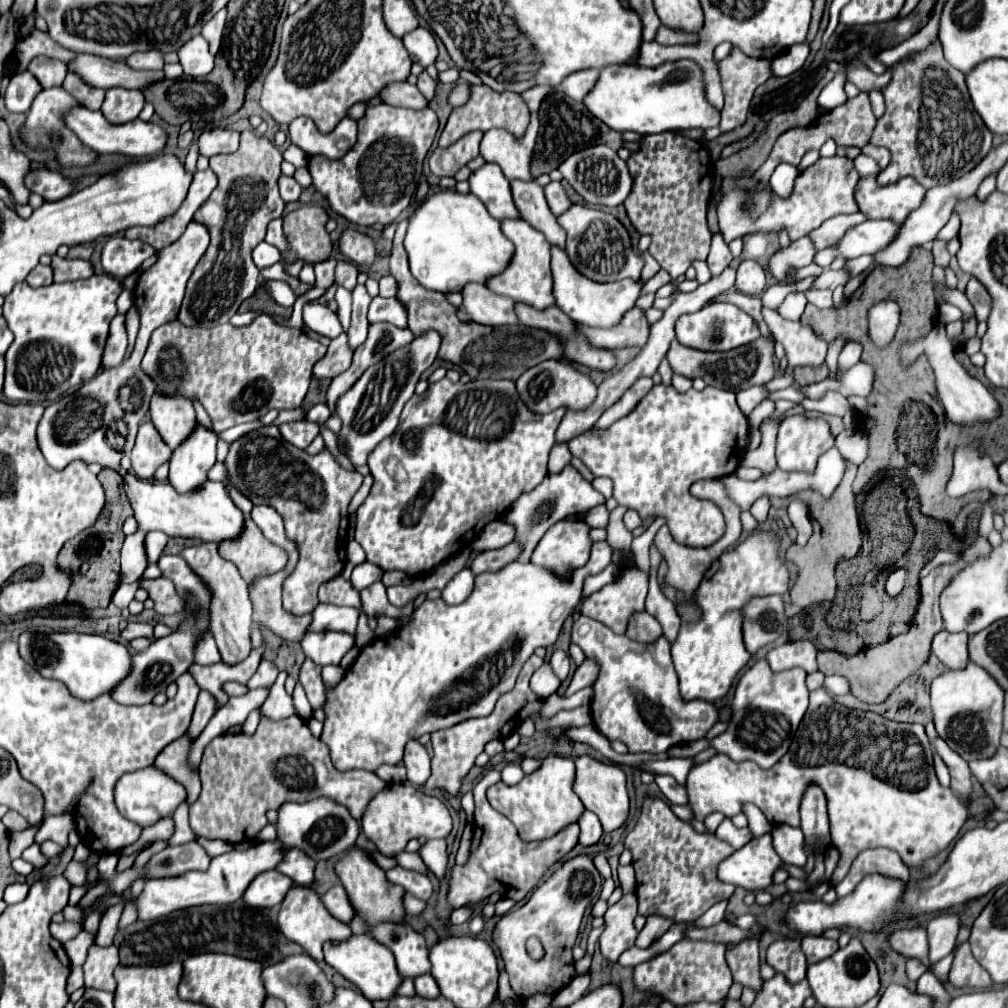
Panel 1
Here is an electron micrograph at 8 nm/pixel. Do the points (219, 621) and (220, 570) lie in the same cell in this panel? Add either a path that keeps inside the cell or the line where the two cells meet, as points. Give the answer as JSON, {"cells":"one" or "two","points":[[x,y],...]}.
{"cells":"one","points":[[231,600]]}

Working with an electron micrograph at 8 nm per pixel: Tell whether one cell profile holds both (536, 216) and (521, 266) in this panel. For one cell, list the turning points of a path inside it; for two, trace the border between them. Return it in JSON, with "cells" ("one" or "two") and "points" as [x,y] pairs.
{"cells":"two","points":[[521,218],[524,221],[527,221],[533,227],[533,230],[542,233],[542,235],[544,235],[544,237],[551,243],[551,246]]}

